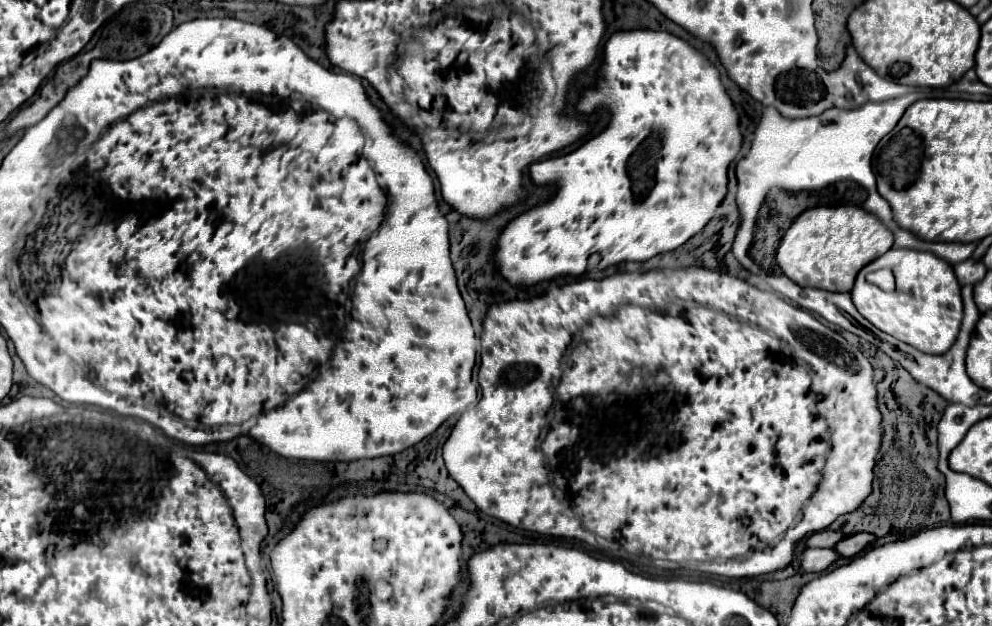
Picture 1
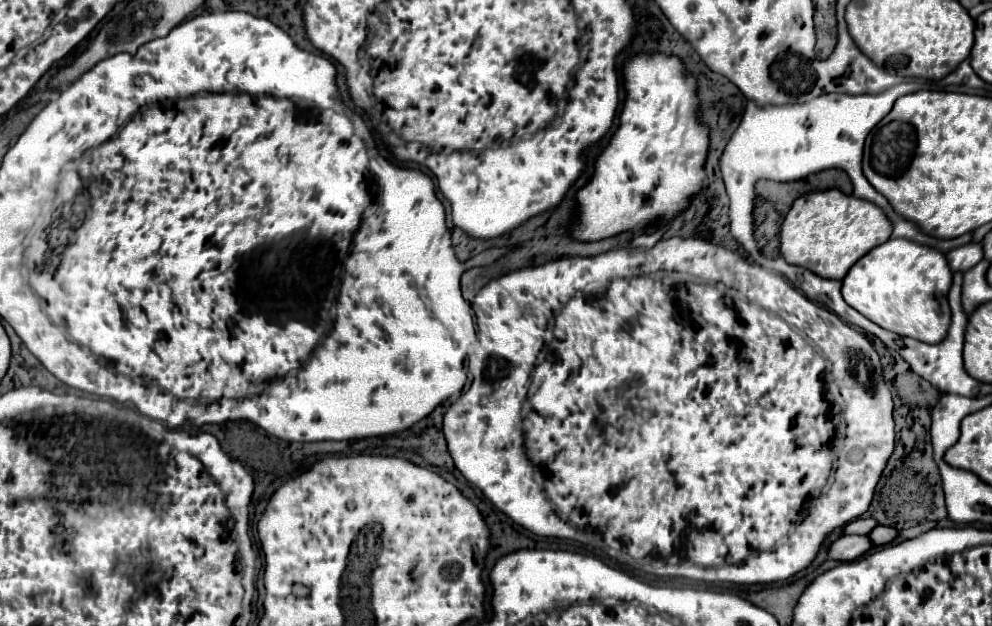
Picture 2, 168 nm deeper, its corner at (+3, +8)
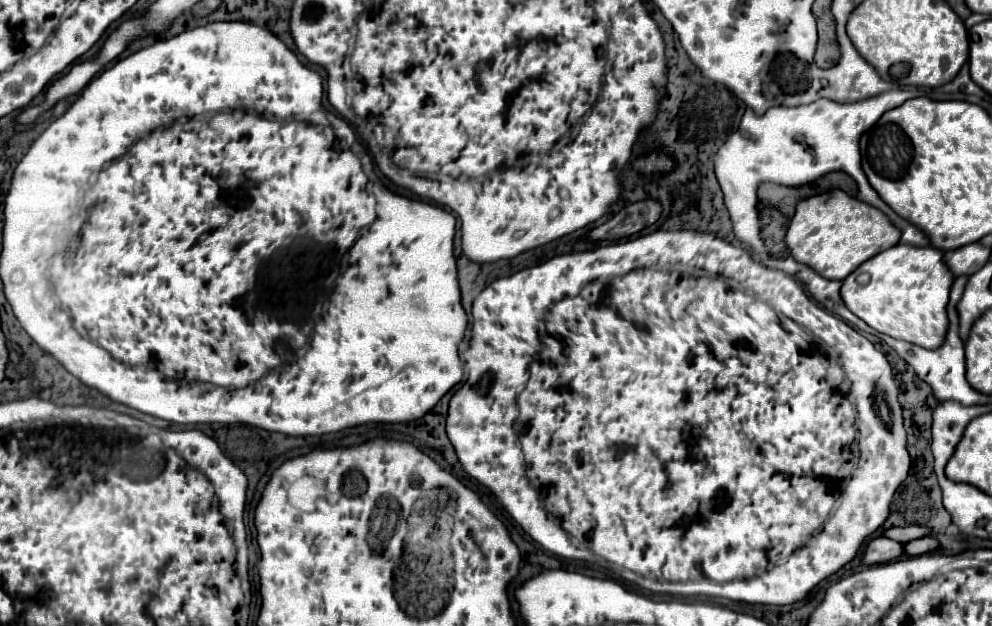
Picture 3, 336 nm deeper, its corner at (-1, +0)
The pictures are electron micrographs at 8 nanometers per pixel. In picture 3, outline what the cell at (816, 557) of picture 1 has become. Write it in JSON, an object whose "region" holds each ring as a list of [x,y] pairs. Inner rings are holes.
{"region":[[[876,537],[872,539],[864,553],[862,553],[862,561],[864,563],[888,563],[890,559],[896,559],[900,557],[904,551],[902,551],[902,543],[896,543],[896,541],[890,541],[886,537]]]}

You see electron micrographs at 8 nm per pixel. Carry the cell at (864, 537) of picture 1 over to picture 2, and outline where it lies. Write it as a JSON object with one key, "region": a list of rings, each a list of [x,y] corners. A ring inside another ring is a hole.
{"region":[[[878,525],[878,527],[870,533],[870,539],[872,539],[876,545],[886,545],[886,543],[894,541],[896,535],[898,535],[896,529],[892,529],[892,527],[884,527],[884,525]]]}

